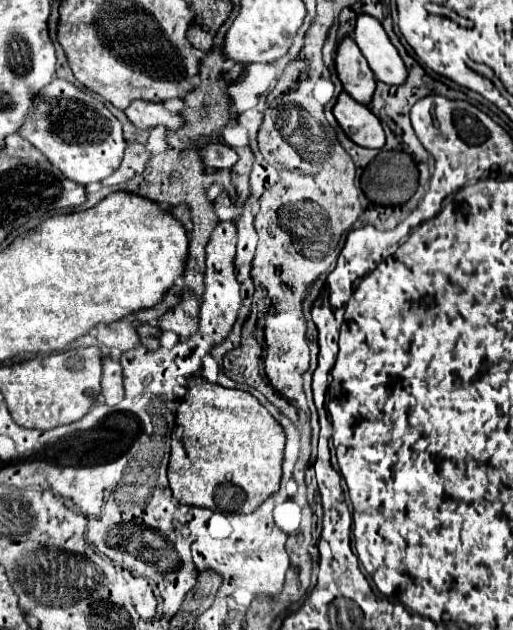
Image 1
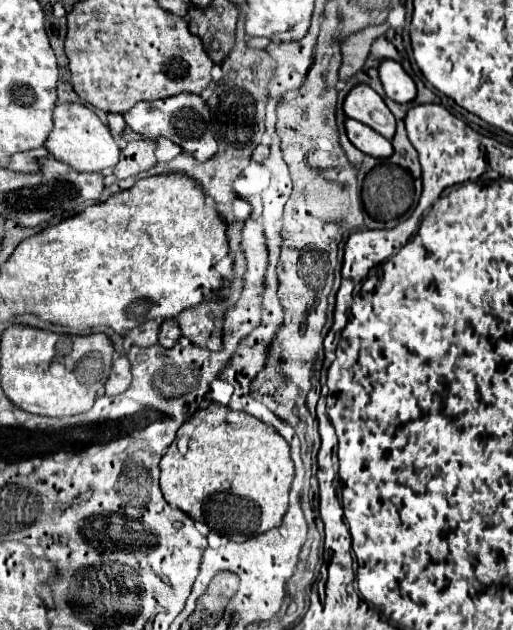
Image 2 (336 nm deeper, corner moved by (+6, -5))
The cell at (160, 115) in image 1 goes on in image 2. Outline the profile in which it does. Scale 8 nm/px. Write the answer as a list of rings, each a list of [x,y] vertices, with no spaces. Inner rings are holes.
[[[182,92],[182,94],[170,96],[170,98],[164,98],[158,102],[140,102],[134,108],[130,108],[128,112],[124,112],[124,120],[134,132],[138,132],[150,140],[156,140],[162,136],[162,138],[168,138],[168,140],[180,144],[184,148],[184,152],[190,152],[200,162],[210,160],[218,150],[216,140],[210,130],[210,108],[200,96],[196,96],[192,92]]]

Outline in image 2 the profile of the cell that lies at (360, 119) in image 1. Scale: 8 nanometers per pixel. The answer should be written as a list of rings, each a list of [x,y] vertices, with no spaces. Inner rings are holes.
[[[346,120],[346,132],[350,142],[362,150],[364,154],[372,156],[372,158],[390,158],[394,154],[394,148],[390,144],[390,140],[386,140],[384,136],[376,134],[372,128],[364,126],[362,122],[356,120]]]

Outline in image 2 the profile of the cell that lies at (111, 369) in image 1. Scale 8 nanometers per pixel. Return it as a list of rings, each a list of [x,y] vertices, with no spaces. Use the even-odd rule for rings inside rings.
[[[116,356],[108,382],[106,382],[106,394],[114,396],[124,392],[132,382],[132,372],[130,372],[130,362],[126,356]]]

